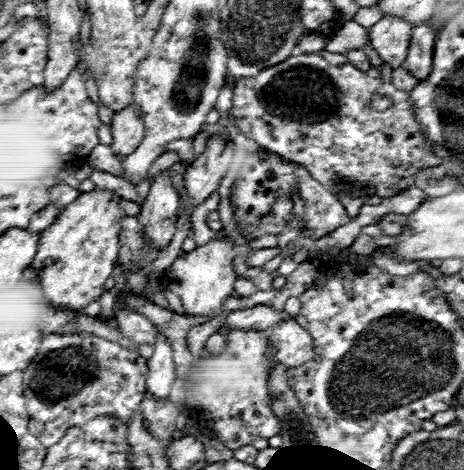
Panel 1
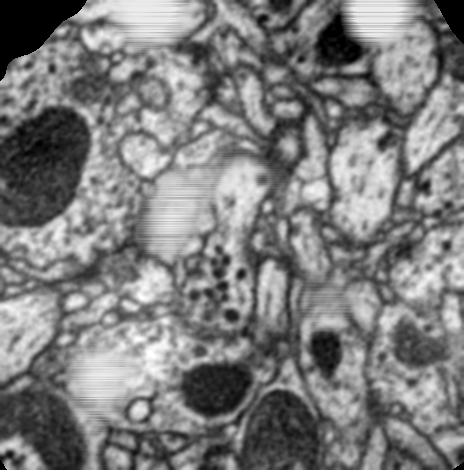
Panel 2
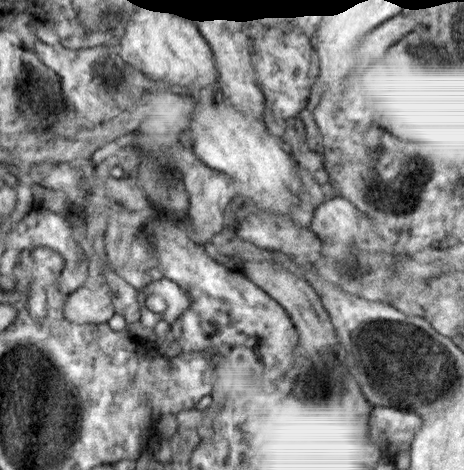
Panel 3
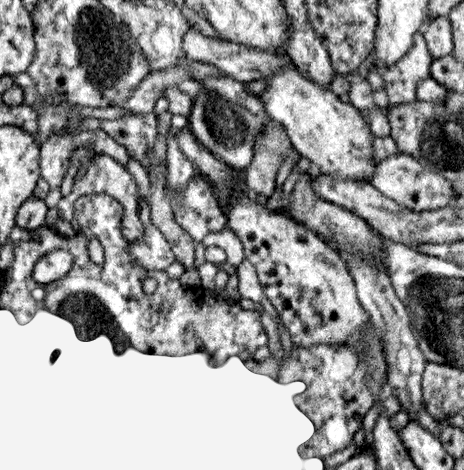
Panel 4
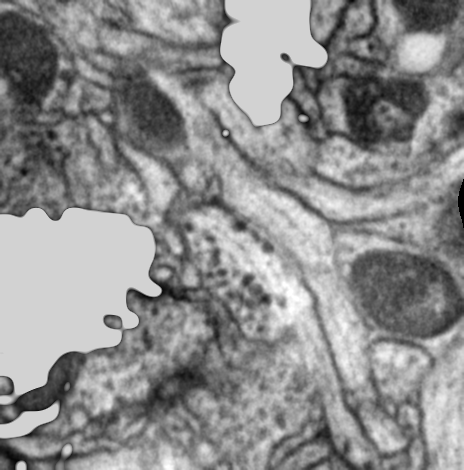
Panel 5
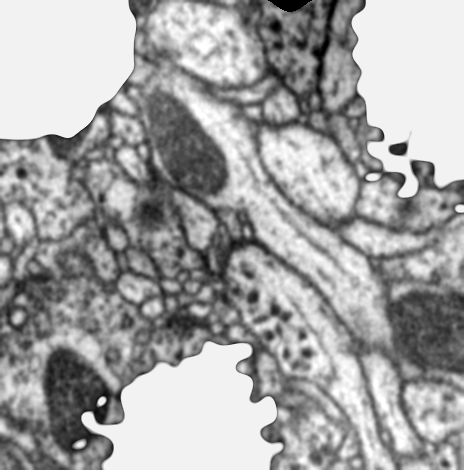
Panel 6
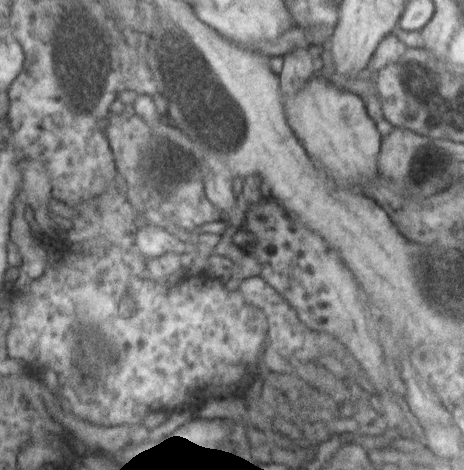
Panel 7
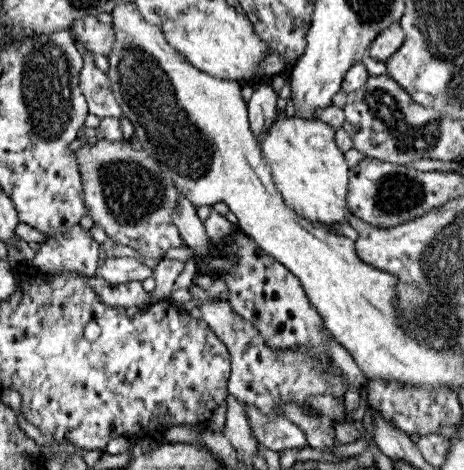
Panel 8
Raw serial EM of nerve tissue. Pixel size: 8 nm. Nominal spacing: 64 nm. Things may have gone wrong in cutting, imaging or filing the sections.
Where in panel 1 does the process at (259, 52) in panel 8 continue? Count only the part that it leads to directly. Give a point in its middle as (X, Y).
(4, 336)

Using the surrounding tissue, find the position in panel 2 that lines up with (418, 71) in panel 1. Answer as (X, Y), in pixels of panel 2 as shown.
(118, 455)

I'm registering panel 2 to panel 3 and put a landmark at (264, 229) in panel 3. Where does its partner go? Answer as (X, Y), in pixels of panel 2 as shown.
(307, 253)

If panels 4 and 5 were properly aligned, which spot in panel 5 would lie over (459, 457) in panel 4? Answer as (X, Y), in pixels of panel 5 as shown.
(416, 431)

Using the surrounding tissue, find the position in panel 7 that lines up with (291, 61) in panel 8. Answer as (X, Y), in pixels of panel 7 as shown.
(321, 34)

